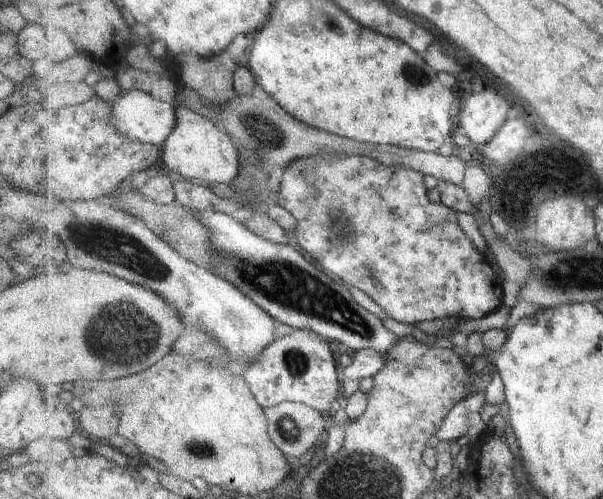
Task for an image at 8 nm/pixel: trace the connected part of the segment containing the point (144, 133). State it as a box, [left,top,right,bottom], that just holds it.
[111,90,176,146]

